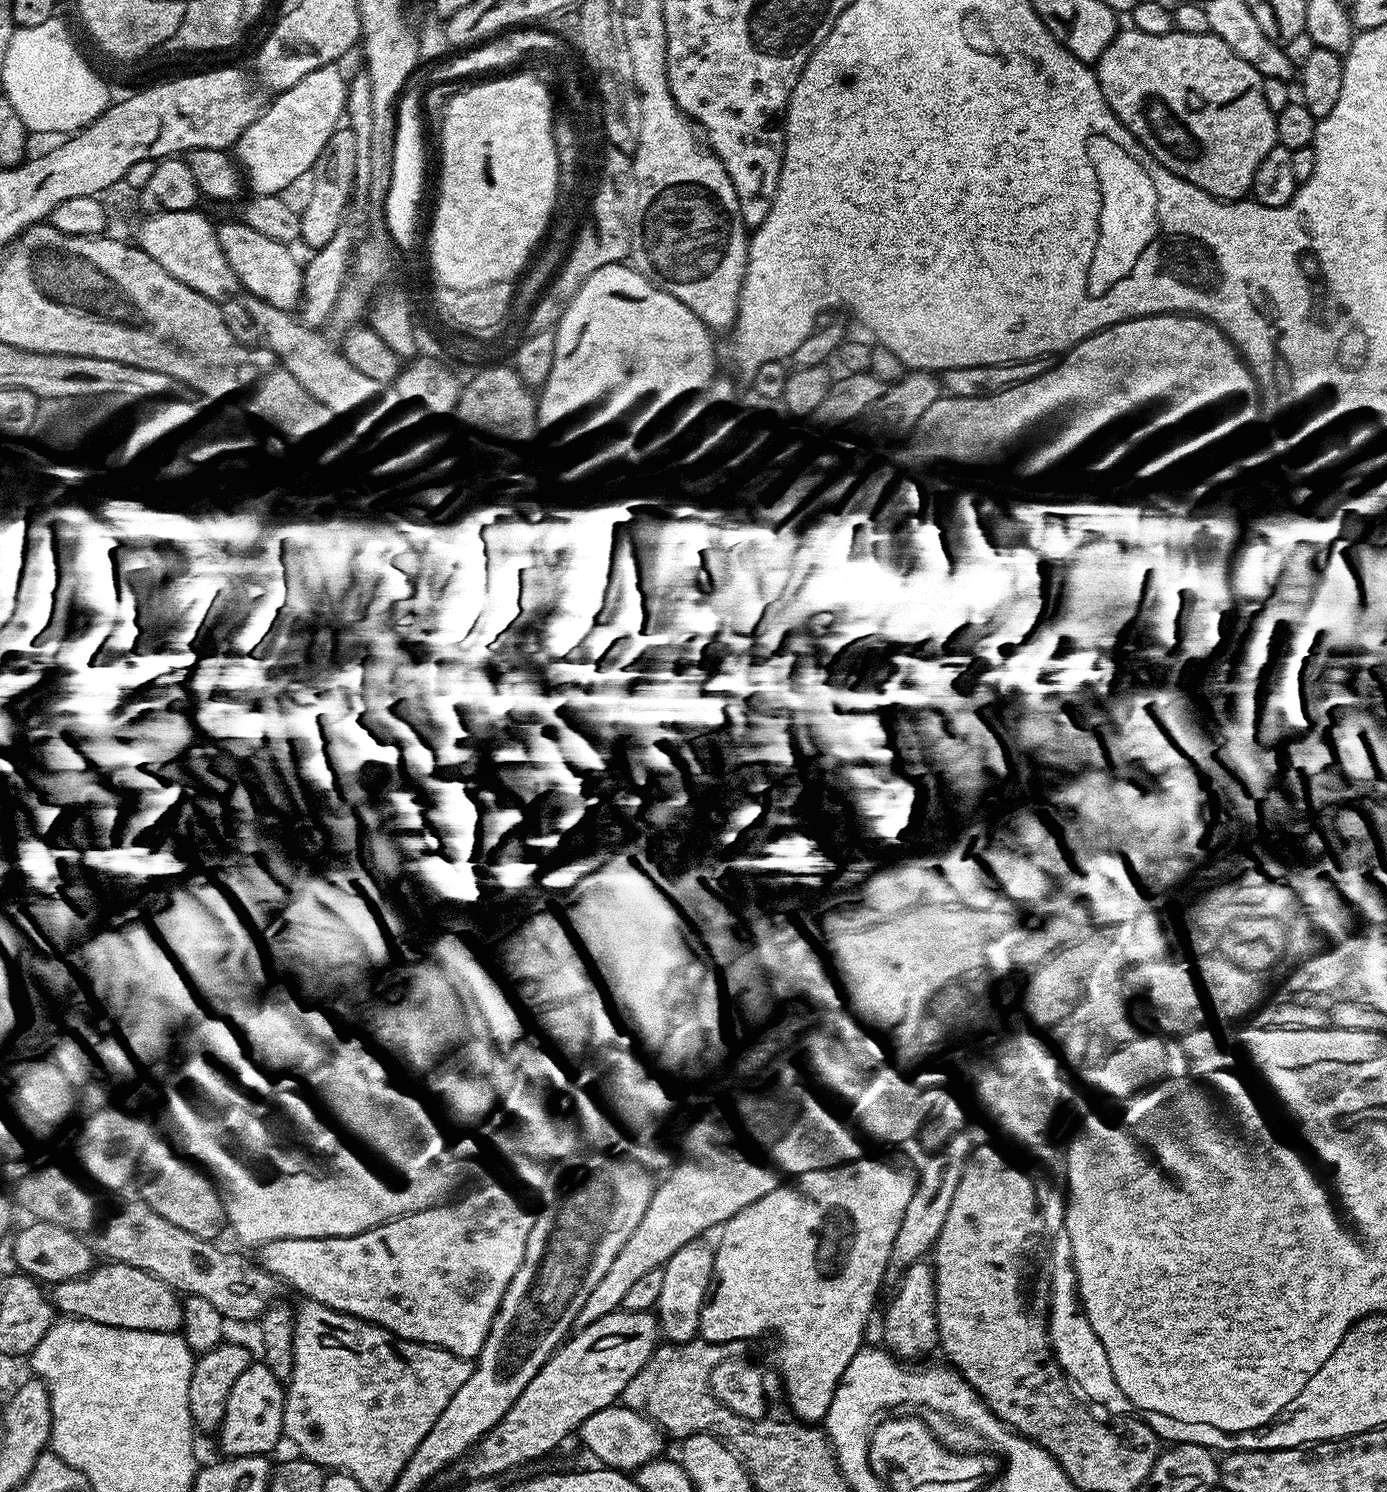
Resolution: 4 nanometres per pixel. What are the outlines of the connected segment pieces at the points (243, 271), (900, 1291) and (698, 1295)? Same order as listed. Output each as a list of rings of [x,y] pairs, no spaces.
[[[242,222],[235,223],[221,223],[216,229],[216,237],[234,274],[240,280],[241,289],[270,306],[278,306],[283,312],[299,309],[300,300],[304,296],[304,269],[301,261],[296,261],[293,249],[282,242],[266,238],[266,234]]]
[[[928,1262],[912,1264],[902,1273],[895,1288],[896,1293],[884,1312],[883,1343],[887,1351],[901,1361],[923,1361],[920,1359],[930,1355],[932,1351],[935,1353],[940,1343],[936,1317],[936,1269]]]
[[[703,1239],[691,1240],[682,1246],[663,1266],[662,1295],[654,1309],[660,1322],[663,1339],[670,1344],[685,1344],[697,1339],[700,1331],[700,1315],[708,1287],[712,1284],[712,1271],[716,1257],[713,1245]]]

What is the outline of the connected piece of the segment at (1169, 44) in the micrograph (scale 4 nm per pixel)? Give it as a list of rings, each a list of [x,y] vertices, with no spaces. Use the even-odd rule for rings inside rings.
[[[1128,26],[1117,31],[1106,50],[1094,61],[1094,71],[1102,94],[1117,118],[1134,134],[1137,142],[1151,154],[1165,172],[1184,180],[1222,202],[1235,202],[1252,190],[1254,174],[1262,158],[1276,143],[1276,113],[1270,110],[1264,93],[1264,77],[1242,62],[1222,38],[1214,35],[1186,34],[1175,30],[1166,34],[1142,34]]]

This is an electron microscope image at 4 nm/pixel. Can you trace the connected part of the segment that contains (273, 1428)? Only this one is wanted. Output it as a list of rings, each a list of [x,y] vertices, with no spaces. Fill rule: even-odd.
[[[253,1362],[249,1368],[242,1370],[238,1382],[230,1390],[230,1398],[226,1398],[226,1414],[222,1418],[218,1429],[220,1436],[220,1448],[225,1457],[233,1456],[263,1456],[271,1453],[275,1446],[284,1436],[284,1397],[286,1388],[282,1381],[277,1378],[262,1362]]]

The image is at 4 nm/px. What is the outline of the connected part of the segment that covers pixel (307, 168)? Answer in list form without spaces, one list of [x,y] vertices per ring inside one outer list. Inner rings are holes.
[[[328,64],[325,68],[319,68],[314,70],[310,74],[306,74],[306,78],[302,78],[302,82],[294,82],[294,86],[290,86],[286,91],[279,93],[275,97],[276,100],[272,105],[265,107],[261,111],[260,115],[257,116],[256,120],[248,127],[242,135],[240,135],[239,140],[236,141],[234,145],[234,156],[238,161],[239,167],[242,169],[243,175],[246,177],[246,184],[248,184],[253,189],[253,193],[259,194],[261,196],[275,196],[277,194],[287,193],[287,188],[291,186],[295,180],[300,180],[309,175],[315,169],[318,158],[322,154],[322,150],[326,150],[326,142],[330,142],[330,138],[336,133],[337,128],[341,127],[342,121],[345,119],[346,113],[344,107],[346,106],[346,98],[348,97],[348,80],[346,76],[343,76],[339,72],[339,67],[336,64]]]

